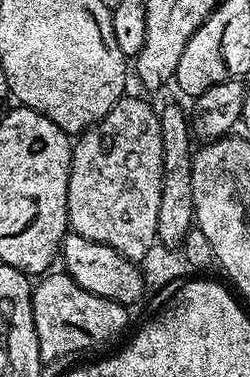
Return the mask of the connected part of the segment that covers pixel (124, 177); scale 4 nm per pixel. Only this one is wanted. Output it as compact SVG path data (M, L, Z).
M132 94L124 95L96 124L78 133L71 150L71 169L67 187L67 223L78 236L101 242L120 252L127 260L142 262L156 247L159 231L157 214L161 210L161 126L159 113Z

